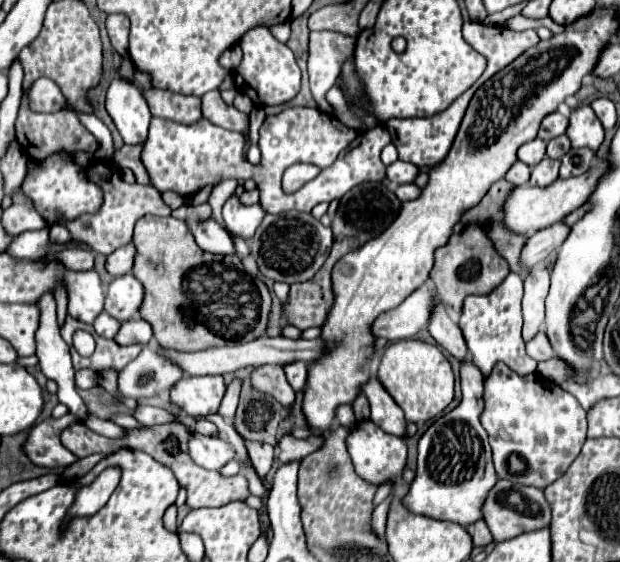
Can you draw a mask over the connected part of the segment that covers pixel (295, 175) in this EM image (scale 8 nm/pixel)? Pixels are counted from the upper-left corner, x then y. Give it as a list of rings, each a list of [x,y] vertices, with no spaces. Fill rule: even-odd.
[[[293,165],[285,171],[283,183],[285,183],[285,193],[295,193],[299,187],[303,187],[307,181],[311,181],[319,173],[317,167],[313,165]]]

